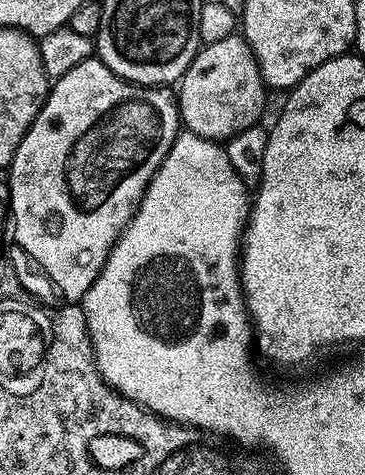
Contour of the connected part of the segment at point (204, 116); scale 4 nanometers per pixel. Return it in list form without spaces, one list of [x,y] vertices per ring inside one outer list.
[[[239,34],[230,37],[222,37],[222,41],[214,41],[213,43],[205,43],[197,51],[196,56],[190,61],[190,65],[186,69],[186,73],[178,80],[178,102],[180,105],[180,121],[187,130],[193,131],[198,137],[206,137],[217,141],[227,141],[235,137],[236,134],[242,133],[243,130],[250,129],[252,126],[261,122],[260,114],[264,111],[264,91],[266,92],[266,84],[263,76],[260,75],[260,69],[256,64],[254,53],[250,49],[250,45]]]

